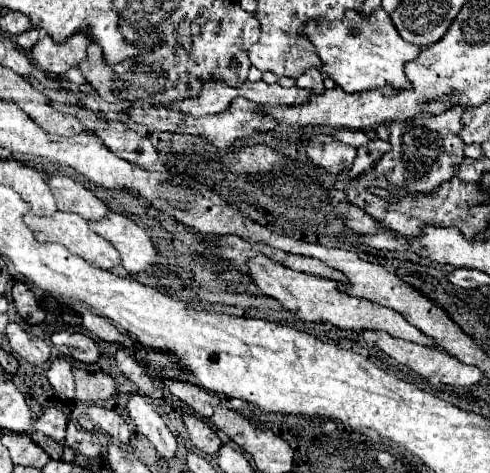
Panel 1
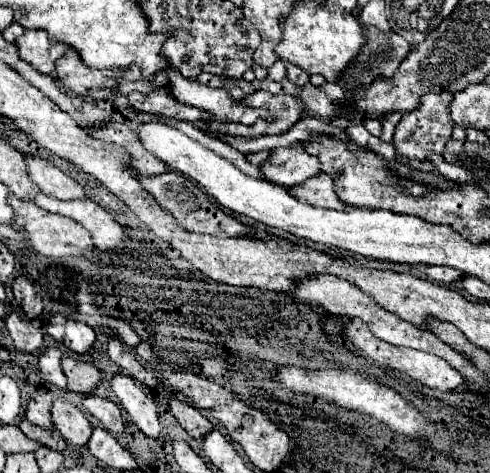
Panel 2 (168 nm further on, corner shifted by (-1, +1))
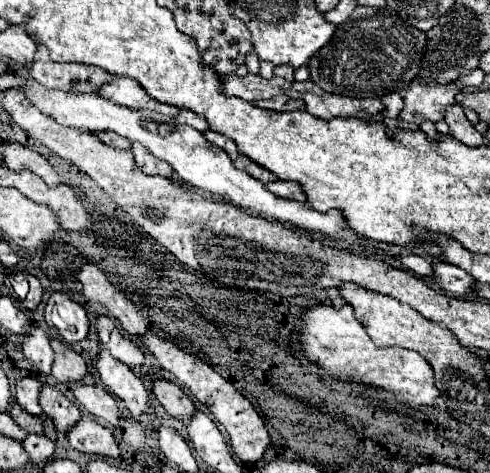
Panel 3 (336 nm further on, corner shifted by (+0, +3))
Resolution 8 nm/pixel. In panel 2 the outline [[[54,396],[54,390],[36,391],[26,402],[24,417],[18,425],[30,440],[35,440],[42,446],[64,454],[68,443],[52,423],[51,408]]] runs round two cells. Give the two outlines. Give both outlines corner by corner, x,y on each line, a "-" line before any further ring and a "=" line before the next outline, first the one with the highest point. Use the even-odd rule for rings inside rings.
54,390
36,391
26,402
23,418
34,426
45,428
48,431
56,431
51,414
54,396
=
24,418
19,421
18,425
22,433
30,440
35,440
42,446
63,454
67,451
68,443
57,431
48,431
45,428
34,426
34,424
30,424

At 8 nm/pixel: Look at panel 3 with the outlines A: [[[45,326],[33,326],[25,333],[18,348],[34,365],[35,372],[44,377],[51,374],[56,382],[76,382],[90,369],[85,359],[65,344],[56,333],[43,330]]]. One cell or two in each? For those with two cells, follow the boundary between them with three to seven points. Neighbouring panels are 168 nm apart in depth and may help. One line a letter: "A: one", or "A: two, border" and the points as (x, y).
A: two, border (49, 332), (48, 339), (53, 352), (50, 373)

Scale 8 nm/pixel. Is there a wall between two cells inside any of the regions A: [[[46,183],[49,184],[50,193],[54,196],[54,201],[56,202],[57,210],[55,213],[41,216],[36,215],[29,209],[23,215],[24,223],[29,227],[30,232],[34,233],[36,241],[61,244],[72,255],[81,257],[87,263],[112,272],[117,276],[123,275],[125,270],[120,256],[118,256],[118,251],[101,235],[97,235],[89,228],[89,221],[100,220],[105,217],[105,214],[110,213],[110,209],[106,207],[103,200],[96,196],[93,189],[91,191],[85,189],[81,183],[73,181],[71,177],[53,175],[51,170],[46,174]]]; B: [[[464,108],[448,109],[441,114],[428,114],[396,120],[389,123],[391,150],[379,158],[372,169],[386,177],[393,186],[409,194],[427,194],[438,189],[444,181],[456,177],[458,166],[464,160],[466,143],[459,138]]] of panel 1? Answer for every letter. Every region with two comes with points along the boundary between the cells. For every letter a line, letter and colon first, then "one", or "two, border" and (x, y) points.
A: two, border (57, 210), (75, 212), (87, 222)
B: one

